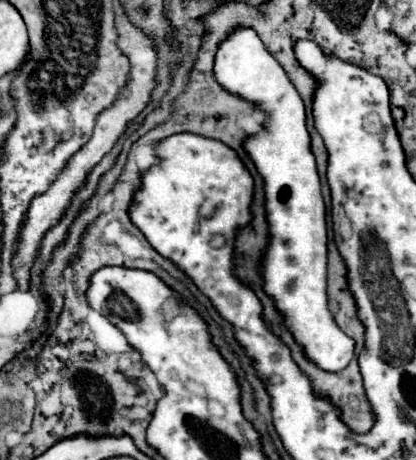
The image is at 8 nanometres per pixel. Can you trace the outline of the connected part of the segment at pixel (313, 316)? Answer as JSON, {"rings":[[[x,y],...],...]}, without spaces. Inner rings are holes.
{"rings":[[[237,25],[219,43],[213,77],[227,93],[239,95],[265,115],[261,129],[243,141],[243,149],[263,177],[265,187],[269,243],[257,265],[263,277],[263,291],[273,299],[275,309],[283,315],[285,329],[301,345],[305,357],[319,369],[337,373],[349,365],[355,341],[337,327],[327,303],[326,206],[305,127],[303,101],[251,27]],[[253,141],[265,141],[265,145],[253,145]]]}

